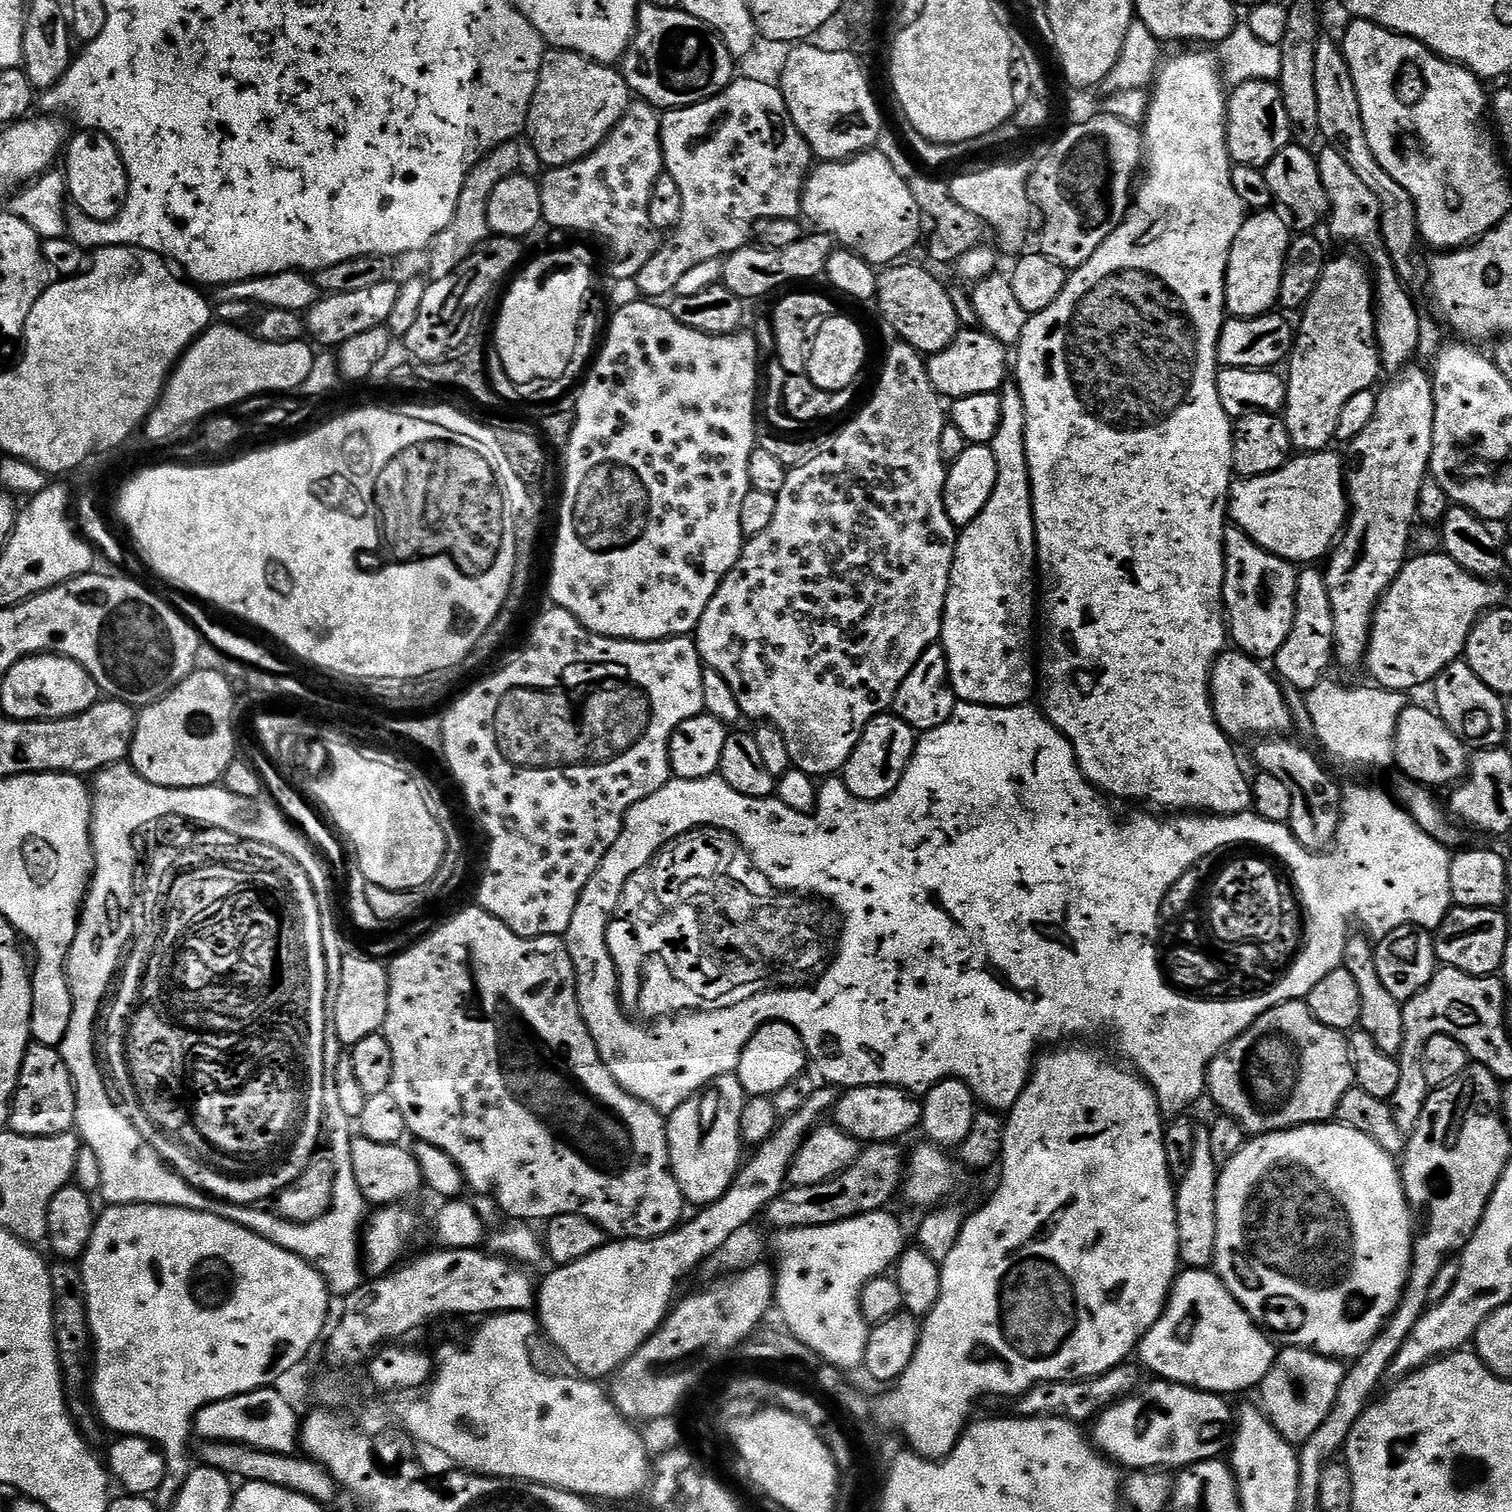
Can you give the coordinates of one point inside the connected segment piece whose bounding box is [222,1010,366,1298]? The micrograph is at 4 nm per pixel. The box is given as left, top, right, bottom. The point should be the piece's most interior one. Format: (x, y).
(334, 1246)

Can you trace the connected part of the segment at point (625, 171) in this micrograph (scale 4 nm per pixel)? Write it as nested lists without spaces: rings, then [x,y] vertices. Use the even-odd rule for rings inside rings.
[[[643,102],[629,103],[624,117],[614,126],[614,130],[595,148],[585,160],[567,164],[561,168],[549,168],[539,181],[542,194],[543,223],[552,228],[565,228],[568,232],[589,232],[592,236],[601,236],[612,251],[612,261],[608,272],[613,281],[635,280],[638,270],[654,258],[662,240],[656,227],[650,222],[650,194],[654,182],[664,172],[664,155],[660,141],[661,113],[651,104]]]

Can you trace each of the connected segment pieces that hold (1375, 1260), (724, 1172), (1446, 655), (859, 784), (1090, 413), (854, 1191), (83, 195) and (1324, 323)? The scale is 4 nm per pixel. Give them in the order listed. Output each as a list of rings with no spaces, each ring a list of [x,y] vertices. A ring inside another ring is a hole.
[[[1325,1122],[1322,1124],[1303,1124],[1301,1128],[1291,1128],[1281,1132],[1271,1132],[1265,1136],[1252,1136],[1245,1142],[1241,1149],[1229,1161],[1219,1169],[1220,1181],[1216,1191],[1216,1201],[1218,1202],[1218,1234],[1216,1235],[1216,1258],[1214,1261],[1214,1271],[1219,1276],[1220,1281],[1230,1290],[1233,1298],[1240,1303],[1250,1314],[1250,1318],[1255,1324],[1260,1325],[1273,1341],[1290,1348],[1311,1348],[1319,1356],[1334,1356],[1341,1361],[1348,1362],[1353,1358],[1362,1355],[1366,1346],[1374,1339],[1376,1335],[1384,1329],[1384,1321],[1392,1315],[1392,1311],[1398,1306],[1401,1294],[1404,1293],[1404,1286],[1408,1281],[1408,1271],[1412,1265],[1412,1237],[1414,1235],[1414,1221],[1412,1212],[1408,1208],[1408,1200],[1404,1196],[1404,1184],[1400,1180],[1400,1169],[1397,1161],[1388,1153],[1382,1150],[1366,1134],[1358,1134],[1358,1130],[1350,1130],[1350,1126],[1342,1126],[1335,1122]]]
[[[736,1075],[719,1076],[667,1117],[672,1173],[689,1205],[714,1204],[730,1190],[742,1165],[740,1119],[745,1099],[744,1087]]]
[[[1443,551],[1416,554],[1405,560],[1398,578],[1384,593],[1372,617],[1372,637],[1368,643],[1366,668],[1372,671],[1377,685],[1390,692],[1411,693],[1411,688],[1431,685],[1443,668],[1465,655],[1468,639],[1481,616],[1505,603],[1504,588],[1500,582],[1479,580],[1474,574],[1462,570]]]
[[[895,714],[874,717],[860,735],[858,746],[854,746],[842,769],[842,779],[850,794],[863,800],[880,800],[889,796],[898,786],[898,782],[902,782],[902,774],[906,774],[917,739],[916,729],[902,722],[902,718]]]
[[[1184,52],[1184,53],[1182,53],[1182,54],[1181,54],[1181,56],[1176,56],[1176,57],[1174,57],[1174,58],[1173,58],[1173,60],[1168,60],[1168,59],[1165,59],[1165,60],[1164,60],[1164,61],[1163,61],[1163,64],[1162,64],[1162,67],[1161,67],[1161,68],[1160,68],[1160,69],[1159,69],[1159,72],[1158,72],[1158,75],[1157,75],[1157,77],[1156,77],[1156,79],[1155,79],[1155,81],[1154,81],[1154,87],[1153,87],[1153,88],[1152,88],[1152,89],[1151,89],[1151,92],[1152,92],[1152,101],[1150,101],[1150,102],[1149,102],[1149,104],[1148,104],[1148,117],[1146,117],[1146,118],[1145,118],[1145,120],[1144,120],[1144,124],[1143,124],[1143,123],[1142,123],[1142,135],[1143,135],[1143,137],[1144,137],[1144,159],[1143,159],[1143,161],[1142,161],[1142,164],[1143,164],[1143,168],[1142,168],[1142,176],[1145,176],[1145,180],[1144,180],[1144,181],[1142,181],[1142,180],[1143,180],[1143,179],[1141,179],[1141,180],[1140,180],[1140,181],[1139,181],[1139,184],[1138,184],[1138,187],[1137,187],[1137,188],[1136,188],[1136,189],[1135,189],[1135,192],[1134,192],[1134,199],[1133,199],[1133,200],[1132,200],[1132,201],[1131,201],[1131,204],[1130,204],[1130,207],[1129,207],[1129,209],[1128,209],[1128,214],[1127,214],[1127,216],[1125,216],[1125,218],[1124,218],[1124,221],[1122,221],[1122,222],[1121,222],[1121,223],[1120,223],[1120,225],[1119,225],[1119,226],[1117,226],[1117,227],[1116,227],[1116,228],[1115,228],[1115,229],[1114,229],[1114,230],[1113,230],[1113,232],[1112,232],[1112,233],[1111,233],[1111,234],[1110,234],[1110,238],[1106,238],[1106,242],[1102,242],[1102,246],[1098,246],[1098,250],[1094,250],[1094,254],[1093,254],[1093,255],[1092,255],[1092,257],[1090,257],[1090,258],[1089,258],[1089,259],[1088,259],[1088,261],[1087,261],[1087,262],[1085,262],[1085,264],[1083,264],[1083,266],[1082,266],[1082,267],[1081,267],[1081,268],[1078,268],[1078,269],[1075,269],[1075,271],[1073,271],[1073,272],[1072,272],[1072,273],[1071,273],[1071,275],[1069,275],[1069,278],[1068,278],[1068,281],[1067,281],[1067,282],[1066,282],[1066,286],[1065,286],[1065,287],[1064,287],[1064,289],[1063,289],[1063,290],[1062,290],[1062,294],[1058,294],[1058,298],[1057,298],[1057,299],[1056,299],[1056,300],[1055,300],[1055,301],[1054,301],[1054,302],[1050,302],[1050,306],[1046,306],[1046,310],[1042,310],[1042,311],[1041,311],[1041,312],[1034,312],[1034,313],[1031,313],[1031,315],[1029,315],[1029,318],[1028,318],[1028,321],[1027,321],[1027,322],[1026,322],[1026,326],[1025,326],[1025,327],[1024,327],[1024,329],[1023,329],[1023,330],[1022,330],[1022,338],[1021,338],[1021,339],[1020,339],[1020,342],[1019,342],[1019,345],[1018,345],[1018,347],[1017,347],[1017,348],[1016,348],[1016,349],[1015,349],[1015,352],[1014,352],[1014,383],[1015,383],[1015,385],[1016,385],[1016,387],[1017,387],[1017,388],[1019,388],[1019,389],[1020,389],[1020,393],[1021,393],[1021,394],[1022,394],[1022,402],[1023,402],[1023,403],[1024,403],[1024,405],[1025,405],[1025,406],[1026,406],[1026,458],[1027,458],[1027,459],[1028,459],[1028,469],[1029,469],[1029,470],[1030,470],[1030,483],[1032,483],[1032,521],[1033,521],[1033,522],[1035,522],[1035,524],[1036,524],[1036,558],[1037,558],[1037,561],[1038,561],[1038,600],[1039,600],[1039,603],[1040,603],[1040,604],[1041,604],[1041,605],[1042,605],[1042,624],[1043,624],[1043,620],[1044,620],[1044,661],[1042,661],[1042,662],[1041,662],[1041,661],[1039,661],[1039,664],[1038,664],[1038,676],[1039,676],[1039,679],[1040,679],[1040,680],[1041,680],[1041,681],[1042,681],[1042,692],[1043,692],[1043,688],[1044,688],[1044,704],[1043,704],[1043,703],[1042,703],[1042,711],[1043,711],[1043,713],[1044,713],[1044,715],[1045,715],[1045,716],[1047,716],[1047,718],[1048,718],[1048,720],[1049,720],[1049,722],[1050,722],[1050,723],[1052,723],[1052,724],[1053,724],[1053,726],[1054,726],[1054,727],[1056,727],[1056,729],[1058,729],[1058,730],[1059,730],[1059,731],[1060,731],[1060,733],[1062,733],[1062,734],[1063,734],[1063,735],[1064,735],[1064,736],[1065,736],[1065,737],[1066,737],[1066,739],[1068,739],[1068,740],[1069,740],[1069,742],[1070,742],[1070,743],[1071,743],[1071,744],[1072,744],[1072,749],[1073,749],[1073,750],[1074,750],[1074,754],[1075,754],[1075,755],[1076,755],[1076,761],[1077,761],[1077,762],[1078,762],[1078,766],[1079,766],[1079,767],[1080,767],[1080,769],[1081,769],[1081,770],[1082,770],[1082,774],[1083,774],[1083,775],[1084,775],[1084,777],[1086,777],[1086,778],[1087,778],[1087,779],[1088,779],[1088,780],[1089,780],[1089,781],[1090,781],[1090,783],[1092,783],[1092,787],[1093,787],[1093,788],[1095,788],[1095,789],[1097,789],[1097,790],[1099,790],[1099,791],[1100,791],[1100,792],[1101,792],[1101,793],[1103,793],[1103,795],[1104,795],[1104,796],[1105,796],[1105,797],[1108,797],[1108,798],[1113,798],[1113,797],[1112,797],[1112,796],[1117,796],[1117,798],[1118,798],[1118,799],[1120,799],[1120,800],[1145,800],[1145,802],[1146,802],[1146,803],[1148,803],[1148,804],[1157,804],[1157,806],[1158,806],[1158,807],[1160,807],[1160,808],[1168,808],[1168,809],[1160,809],[1160,810],[1175,810],[1175,811],[1176,811],[1176,812],[1177,812],[1177,813],[1180,813],[1180,814],[1184,814],[1184,813],[1188,813],[1188,814],[1211,814],[1211,815],[1214,815],[1214,816],[1233,816],[1233,815],[1234,815],[1234,814],[1238,814],[1238,813],[1239,813],[1239,812],[1247,812],[1247,811],[1249,811],[1249,809],[1251,809],[1251,808],[1252,808],[1252,785],[1251,785],[1251,783],[1250,783],[1250,780],[1249,780],[1249,777],[1248,777],[1248,776],[1247,776],[1247,775],[1246,775],[1246,776],[1245,776],[1245,777],[1244,777],[1244,772],[1243,772],[1243,770],[1242,770],[1242,769],[1240,769],[1240,760],[1239,760],[1239,758],[1238,758],[1238,757],[1236,757],[1236,752],[1235,752],[1235,750],[1234,750],[1234,749],[1232,749],[1232,744],[1233,744],[1233,741],[1232,741],[1232,740],[1231,740],[1231,739],[1230,739],[1230,738],[1229,738],[1229,736],[1228,736],[1228,735],[1226,735],[1226,734],[1225,734],[1225,732],[1223,732],[1223,730],[1222,730],[1222,729],[1220,729],[1220,727],[1219,727],[1219,726],[1217,726],[1217,725],[1216,725],[1216,715],[1215,715],[1215,714],[1214,714],[1214,710],[1213,710],[1213,709],[1212,709],[1212,694],[1211,694],[1211,691],[1210,691],[1210,685],[1211,685],[1211,682],[1212,682],[1212,665],[1213,665],[1213,664],[1215,664],[1215,662],[1216,662],[1216,657],[1217,657],[1217,656],[1219,656],[1219,655],[1220,655],[1220,653],[1221,653],[1221,652],[1223,652],[1223,651],[1225,651],[1225,648],[1226,648],[1226,641],[1227,641],[1227,640],[1228,640],[1228,639],[1229,639],[1229,636],[1230,636],[1230,632],[1229,632],[1229,629],[1228,629],[1228,628],[1227,628],[1227,627],[1226,627],[1226,609],[1225,609],[1225,606],[1224,606],[1224,529],[1225,529],[1225,527],[1226,527],[1226,521],[1227,521],[1227,520],[1228,520],[1228,519],[1229,519],[1229,516],[1230,516],[1230,513],[1229,513],[1229,510],[1228,510],[1228,494],[1229,494],[1229,492],[1231,492],[1231,491],[1232,491],[1232,485],[1233,485],[1233,483],[1234,483],[1234,469],[1233,469],[1233,466],[1232,466],[1232,429],[1233,429],[1233,427],[1234,427],[1234,420],[1233,420],[1233,417],[1230,417],[1230,416],[1228,416],[1228,415],[1227,415],[1227,414],[1226,414],[1226,410],[1222,410],[1222,402],[1221,402],[1221,401],[1220,401],[1220,399],[1219,399],[1219,398],[1218,398],[1218,386],[1217,386],[1217,385],[1216,385],[1216,374],[1217,374],[1217,371],[1218,371],[1218,361],[1217,361],[1217,358],[1216,358],[1216,350],[1217,350],[1217,348],[1218,348],[1218,338],[1219,338],[1219,337],[1220,337],[1220,331],[1221,331],[1221,330],[1222,330],[1222,329],[1224,329],[1224,322],[1225,322],[1225,319],[1226,319],[1226,309],[1225,309],[1225,307],[1224,307],[1224,283],[1225,283],[1225,282],[1226,282],[1226,274],[1227,274],[1227,273],[1228,273],[1228,259],[1229,259],[1229,258],[1230,258],[1230,250],[1231,250],[1231,249],[1232,249],[1232,247],[1233,247],[1233,246],[1234,246],[1234,238],[1238,238],[1238,230],[1242,230],[1242,226],[1243,226],[1243,225],[1244,225],[1244,221],[1245,221],[1245,219],[1246,219],[1246,209],[1245,209],[1245,207],[1244,207],[1244,203],[1243,203],[1243,202],[1242,202],[1242,198],[1238,198],[1238,194],[1237,194],[1237,192],[1236,192],[1236,191],[1234,191],[1234,182],[1233,182],[1233,181],[1232,181],[1232,169],[1233,169],[1233,167],[1234,167],[1234,165],[1233,165],[1233,163],[1232,163],[1232,159],[1231,159],[1231,158],[1230,158],[1230,154],[1229,154],[1229,153],[1228,153],[1228,135],[1227,135],[1227,134],[1226,134],[1226,122],[1227,122],[1227,121],[1228,121],[1228,101],[1227,101],[1227,99],[1226,99],[1226,84],[1225,84],[1225,81],[1224,81],[1224,80],[1223,80],[1223,79],[1222,79],[1222,68],[1221,68],[1221,65],[1220,65],[1220,64],[1219,64],[1219,63],[1218,63],[1218,60],[1217,60],[1217,57],[1216,57],[1216,56],[1215,56],[1215,55],[1213,55],[1213,53],[1212,53],[1212,56],[1211,56],[1211,54],[1210,54],[1210,53],[1208,53],[1208,52]]]
[[[869,1143],[860,1157],[840,1176],[818,1186],[785,1187],[780,1195],[769,1202],[762,1213],[762,1220],[772,1230],[785,1228],[817,1228],[839,1220],[849,1220],[867,1212],[879,1212],[889,1207],[892,1195],[901,1191],[906,1176],[906,1160],[900,1157],[895,1143]]]
[[[80,130],[77,133],[77,136],[75,133],[69,139],[62,160],[71,203],[76,203],[81,208],[79,211],[92,220],[113,220],[128,197],[128,175],[122,158],[106,134],[91,130]]]
[[[1351,254],[1352,256],[1336,256],[1327,261],[1324,266],[1324,273],[1318,282],[1318,286],[1314,290],[1314,294],[1308,299],[1306,307],[1303,309],[1300,324],[1298,320],[1298,331],[1294,336],[1292,345],[1292,355],[1286,361],[1286,383],[1288,385],[1288,393],[1286,394],[1286,402],[1282,419],[1286,430],[1290,434],[1290,442],[1293,449],[1297,453],[1303,454],[1306,452],[1323,452],[1329,447],[1328,443],[1333,443],[1336,440],[1336,431],[1338,430],[1338,418],[1342,415],[1342,406],[1346,406],[1346,402],[1350,402],[1350,398],[1354,398],[1354,394],[1362,394],[1362,390],[1372,388],[1375,385],[1375,380],[1382,376],[1380,367],[1380,352],[1376,349],[1376,309],[1374,301],[1376,298],[1376,290],[1374,287],[1374,273],[1367,263],[1359,255]]]

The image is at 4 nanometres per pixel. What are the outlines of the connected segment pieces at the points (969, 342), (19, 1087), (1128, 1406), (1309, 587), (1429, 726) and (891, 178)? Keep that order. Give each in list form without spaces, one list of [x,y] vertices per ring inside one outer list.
[[[983,330],[961,331],[950,342],[950,346],[946,346],[946,350],[931,353],[926,363],[930,382],[941,397],[949,401],[961,400],[970,394],[999,393],[1010,376],[1009,349],[998,342],[998,338]]]
[[[29,1043],[24,1051],[20,1077],[16,1083],[16,1093],[12,1095],[12,1102],[8,1114],[8,1128],[23,1136],[57,1136],[63,1132],[71,1132],[76,1126],[76,1088],[72,1085],[70,1070],[66,1070],[66,1062],[62,1058],[59,1048]]]
[[[1159,1378],[1151,1382],[1153,1384],[1145,1388],[1144,1385],[1137,1387],[1131,1396],[1111,1404],[1095,1417],[1092,1432],[1090,1428],[1093,1445],[1124,1470],[1183,1470],[1189,1464],[1217,1459],[1230,1440],[1230,1429],[1234,1424],[1233,1405],[1228,1405],[1224,1401],[1227,1399],[1215,1392],[1202,1392],[1198,1388],[1187,1388],[1184,1384],[1169,1384]]]
[[[1316,566],[1301,567],[1296,573],[1294,626],[1290,626],[1290,634],[1286,642],[1282,642],[1274,658],[1275,675],[1284,684],[1294,686],[1300,692],[1307,694],[1329,675],[1328,667],[1333,667],[1335,651],[1334,614],[1330,606],[1330,594],[1326,590],[1324,573]]]
[[[1415,704],[1404,708],[1399,716],[1393,757],[1403,775],[1431,788],[1455,785],[1465,779],[1470,770],[1470,752],[1463,740],[1449,730],[1433,709],[1428,710]]]
[[[869,150],[852,156],[848,160],[820,162],[813,167],[808,181],[804,183],[804,203],[802,216],[805,221],[813,220],[821,233],[834,238],[837,245],[847,251],[856,252],[861,258],[873,266],[888,266],[899,261],[916,243],[921,243],[920,222],[922,213],[918,202],[910,192],[910,186],[905,174],[892,165],[888,156],[883,156],[880,150]]]

